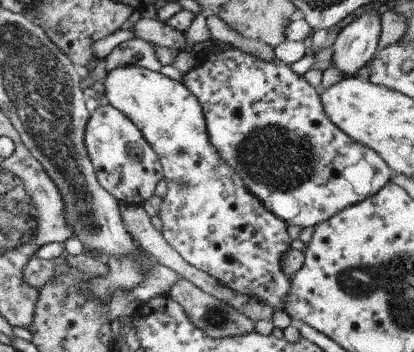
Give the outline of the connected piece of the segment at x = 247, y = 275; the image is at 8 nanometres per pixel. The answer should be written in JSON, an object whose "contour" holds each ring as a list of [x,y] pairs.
{"contour":[[[136,66],[114,68],[102,82],[103,102],[116,108],[140,130],[148,146],[154,150],[166,182],[166,194],[160,202],[158,218],[160,234],[188,264],[206,272],[226,288],[252,296],[268,304],[272,310],[282,310],[290,288],[290,279],[280,268],[280,258],[290,248],[287,226],[270,214],[259,198],[252,196],[238,174],[218,156],[206,136],[204,116],[199,101],[181,84],[162,74]]]}

